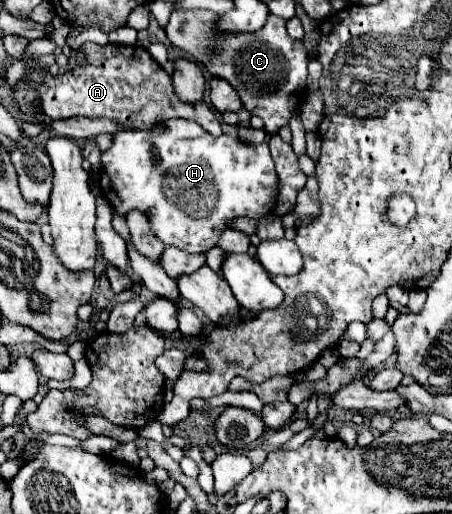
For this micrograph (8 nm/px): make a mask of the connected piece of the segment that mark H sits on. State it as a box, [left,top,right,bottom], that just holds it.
[99,119,277,253]

